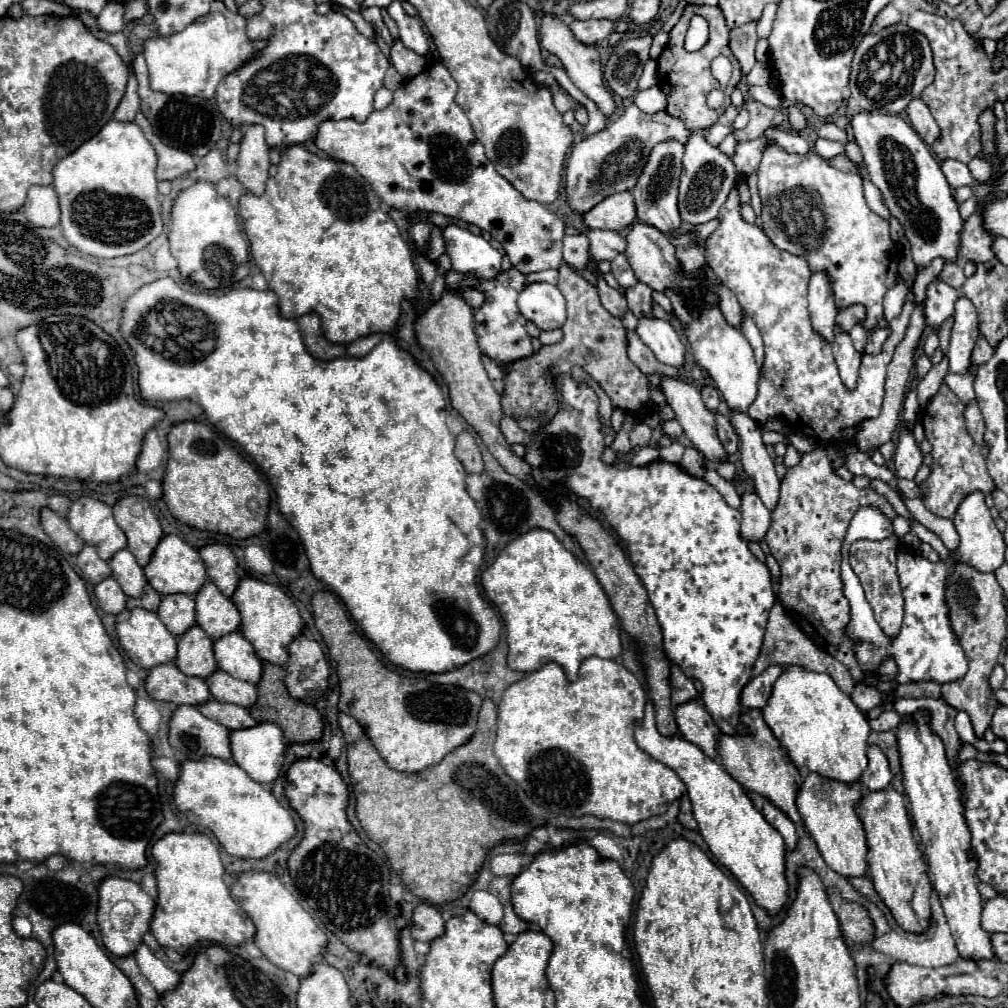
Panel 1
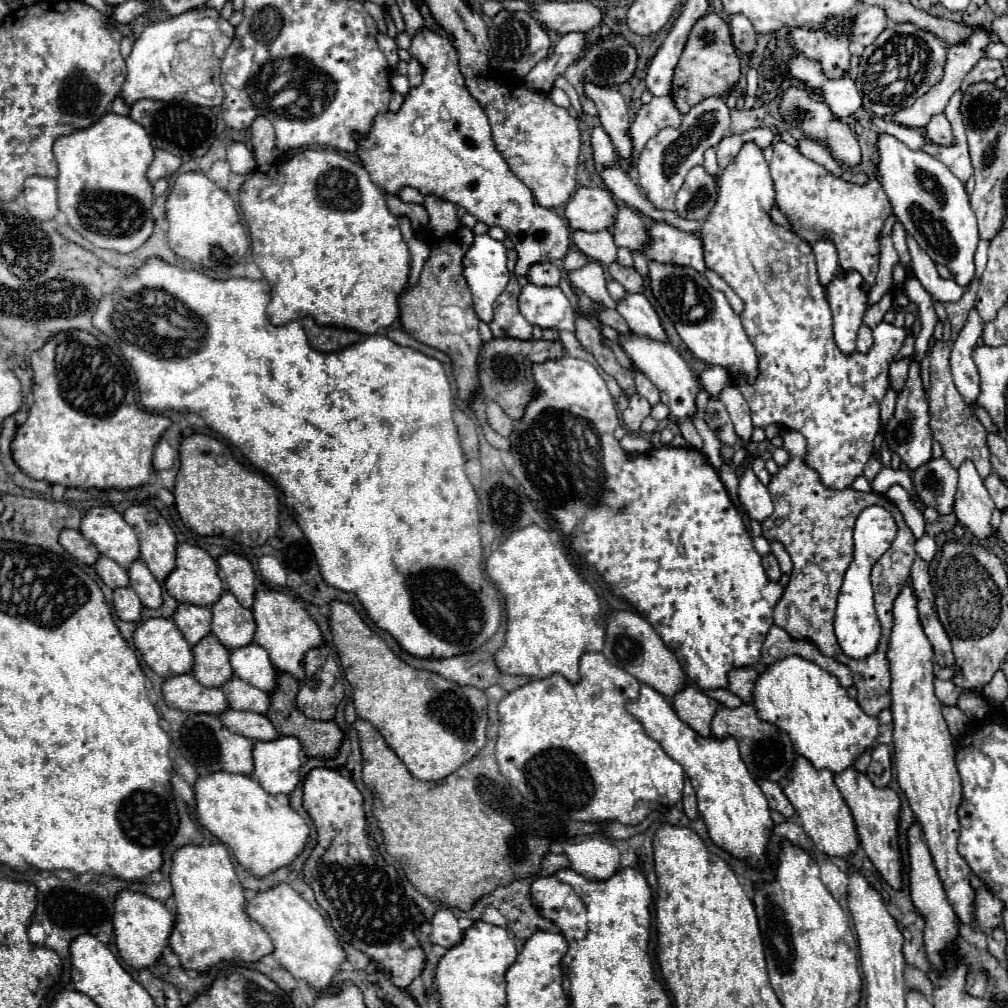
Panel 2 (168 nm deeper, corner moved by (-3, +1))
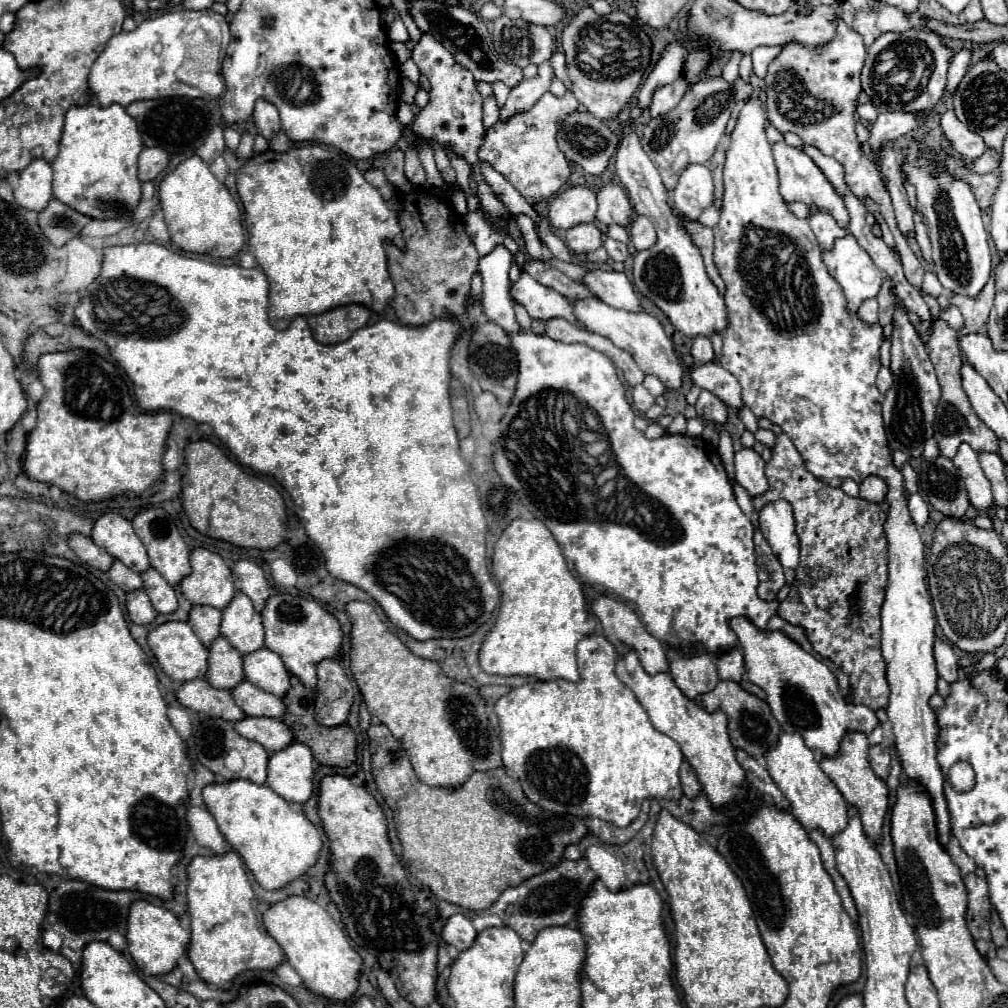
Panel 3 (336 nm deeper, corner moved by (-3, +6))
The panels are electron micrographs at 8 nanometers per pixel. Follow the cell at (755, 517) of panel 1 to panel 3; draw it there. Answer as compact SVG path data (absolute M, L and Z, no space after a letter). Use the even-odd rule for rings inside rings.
M741 448L735 452L735 480L751 494L763 494L767 490L767 478L765 478L765 462L761 454L757 454L753 448Z

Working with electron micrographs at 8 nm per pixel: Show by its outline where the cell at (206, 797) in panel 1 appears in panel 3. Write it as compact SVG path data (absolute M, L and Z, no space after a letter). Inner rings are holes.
M247 780L211 784L203 788L203 802L231 848L241 854L265 890L279 890L315 866L323 846L317 828L307 820L300 804L285 802L269 786Z

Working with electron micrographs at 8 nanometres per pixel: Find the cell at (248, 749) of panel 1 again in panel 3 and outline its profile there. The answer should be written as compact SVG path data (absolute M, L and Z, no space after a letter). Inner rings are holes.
M293 742L289 748L271 754L267 786L287 802L305 804L313 796L315 768L317 764L311 750Z

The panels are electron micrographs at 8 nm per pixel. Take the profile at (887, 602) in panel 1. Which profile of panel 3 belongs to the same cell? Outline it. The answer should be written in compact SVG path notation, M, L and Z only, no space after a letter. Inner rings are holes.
M781 432L773 446L773 456L765 466L769 480L769 490L765 494L753 496L753 506L759 512L769 500L787 498L795 510L797 534L801 540L801 564L797 568L795 582L791 584L789 598L779 604L779 616L787 622L795 622L807 630L813 648L823 656L833 660L841 672L849 676L853 688L853 702L865 704L871 710L887 708L889 704L889 684L885 676L885 660L881 656L879 612L885 598L887 586L887 538L883 538L883 506L875 506L863 498L851 498L841 488L831 488L829 484L815 478L803 464L791 438Z

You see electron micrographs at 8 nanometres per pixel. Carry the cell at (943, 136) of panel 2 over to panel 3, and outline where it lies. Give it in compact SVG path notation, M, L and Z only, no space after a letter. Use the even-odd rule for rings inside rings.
M947 110L941 116L941 128L945 132L945 136L949 138L951 146L967 160L975 160L979 158L983 152L987 152L987 146L983 142L983 138L975 132L971 132L963 122L957 120L953 110Z

